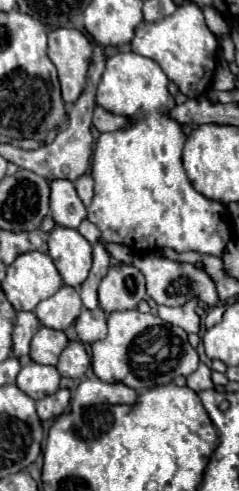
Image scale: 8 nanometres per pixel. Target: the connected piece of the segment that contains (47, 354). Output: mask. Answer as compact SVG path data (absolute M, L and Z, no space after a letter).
M40 327L32 337L30 359L34 359L40 365L58 365L58 357L66 343L68 343L68 337L64 335L64 331Z

